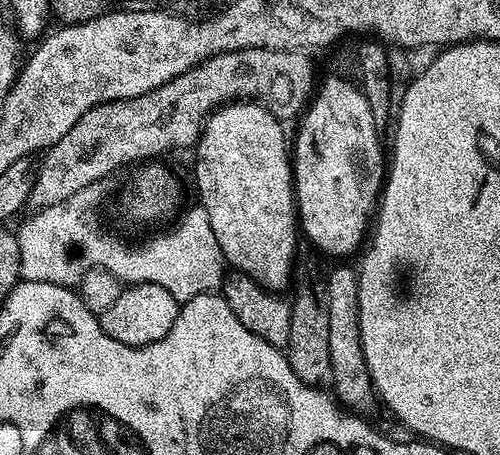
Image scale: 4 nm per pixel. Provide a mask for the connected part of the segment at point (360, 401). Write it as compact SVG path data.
M337 266L324 279L327 296L327 332L331 332L331 371L332 389L342 407L353 412L366 412L375 406L375 391L369 369L363 356L359 336L359 280L357 270L349 266Z

